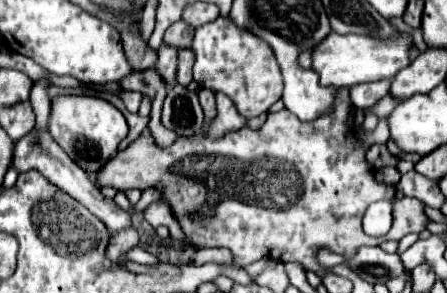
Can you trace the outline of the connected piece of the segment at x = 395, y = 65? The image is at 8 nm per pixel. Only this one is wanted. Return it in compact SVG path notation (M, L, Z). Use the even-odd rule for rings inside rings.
M331 32L313 48L313 64L311 68L319 74L321 86L355 86L363 82L375 82L383 78L393 78L401 68L409 66L409 48L413 46L413 38L401 34L395 40L379 40L371 36L357 36L357 34L335 34Z

